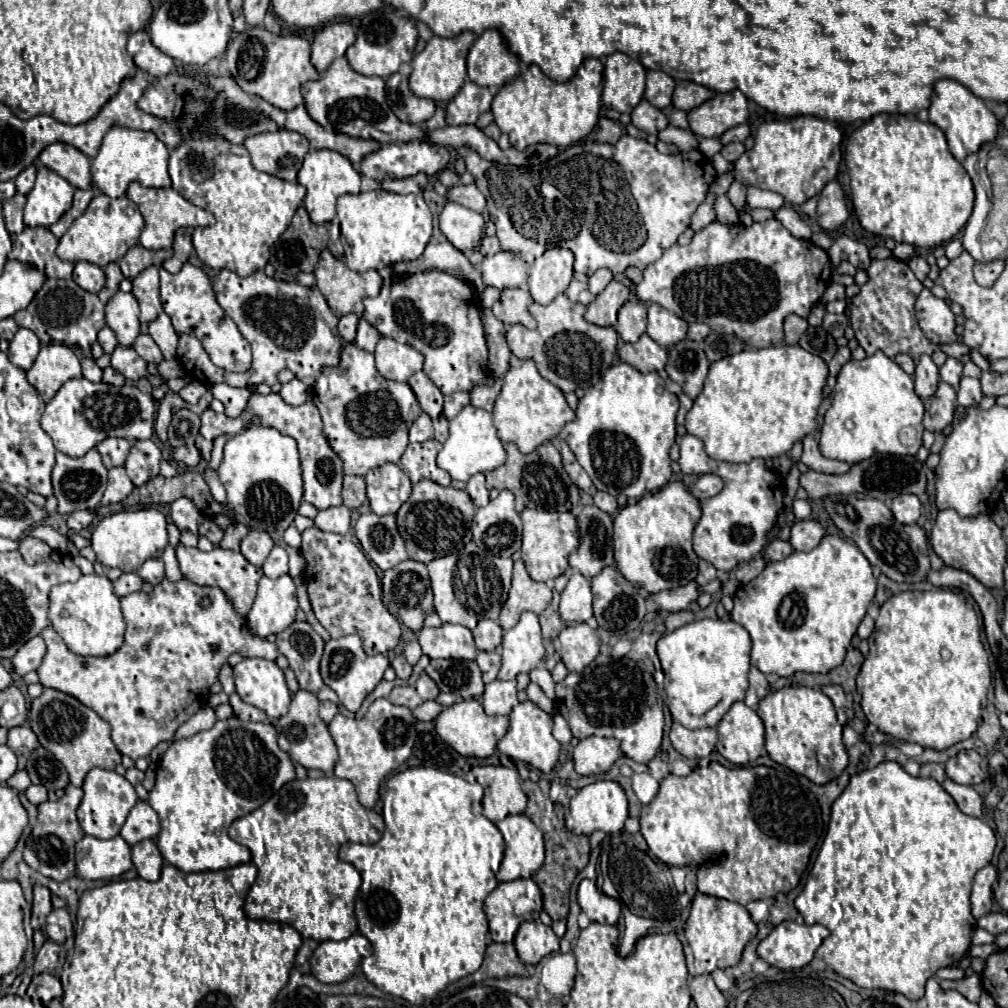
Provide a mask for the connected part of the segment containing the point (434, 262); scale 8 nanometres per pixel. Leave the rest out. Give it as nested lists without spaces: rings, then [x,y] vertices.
[[[429,240],[428,247],[424,249],[422,257],[416,261],[418,269],[438,269],[444,273],[450,273],[462,281],[466,281],[476,293],[482,293],[486,285],[482,283],[478,267],[474,267],[464,253],[460,253],[452,243],[444,240],[444,243]]]

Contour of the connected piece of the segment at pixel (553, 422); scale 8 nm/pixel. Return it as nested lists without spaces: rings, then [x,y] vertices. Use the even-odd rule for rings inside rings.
[[[528,359],[520,367],[510,367],[504,375],[502,391],[492,407],[492,417],[502,443],[516,443],[522,453],[532,453],[536,445],[552,441],[560,433],[560,429],[568,421],[572,421],[574,411],[568,407],[564,393],[556,385],[546,381],[538,373],[534,361]]]

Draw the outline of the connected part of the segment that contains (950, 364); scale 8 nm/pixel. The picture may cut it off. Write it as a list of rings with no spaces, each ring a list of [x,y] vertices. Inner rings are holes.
[[[946,359],[946,363],[940,367],[940,379],[956,389],[960,377],[962,377],[962,363],[958,359]]]

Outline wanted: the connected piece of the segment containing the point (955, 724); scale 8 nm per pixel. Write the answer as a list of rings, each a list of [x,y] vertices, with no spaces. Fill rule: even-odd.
[[[937,588],[892,595],[880,607],[876,629],[868,641],[870,653],[862,663],[856,686],[862,695],[862,711],[870,725],[900,741],[938,751],[968,739],[978,729],[982,701],[992,685],[992,675],[989,655],[980,639],[978,615],[961,592]]]

